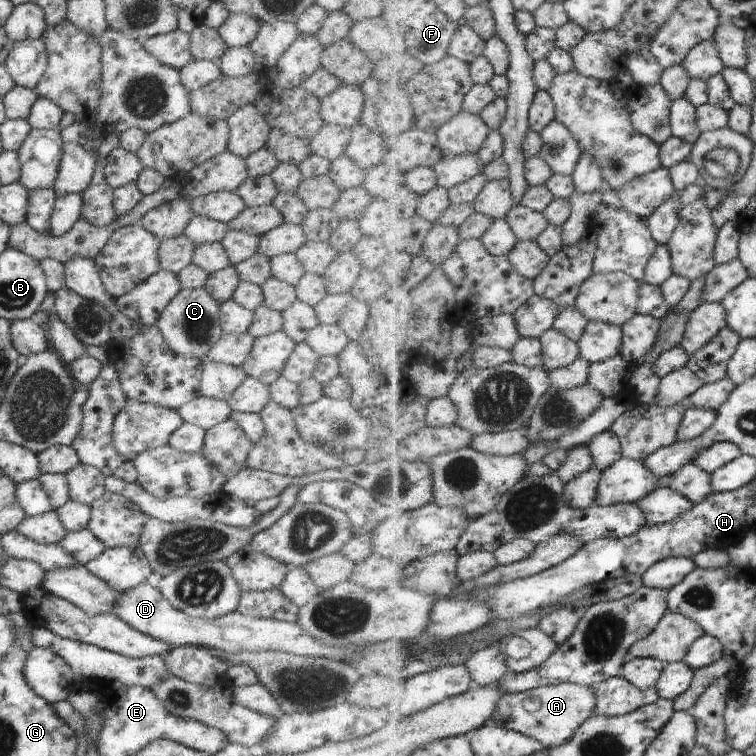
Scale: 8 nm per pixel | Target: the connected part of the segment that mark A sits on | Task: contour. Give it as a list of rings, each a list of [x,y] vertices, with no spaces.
[[[564,683],[535,688],[520,694],[505,695],[490,723],[536,738],[552,749],[570,742],[576,736],[580,727],[595,715],[598,701],[599,694],[596,694],[595,687],[583,684]]]

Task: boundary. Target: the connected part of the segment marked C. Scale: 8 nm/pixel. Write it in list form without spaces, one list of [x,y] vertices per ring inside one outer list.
[[[204,287],[198,290],[180,289],[163,308],[155,325],[176,354],[205,360],[208,350],[223,334],[220,326],[220,303],[216,302]]]

